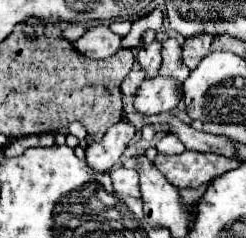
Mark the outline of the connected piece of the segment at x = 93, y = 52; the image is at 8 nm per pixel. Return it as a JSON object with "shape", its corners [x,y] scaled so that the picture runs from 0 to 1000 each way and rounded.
{"shape":[[[382,105],[382,113],[358,113],[350,139],[293,189],[317,223],[366,248],[431,248],[480,214],[488,155],[463,147],[439,105]]]}

